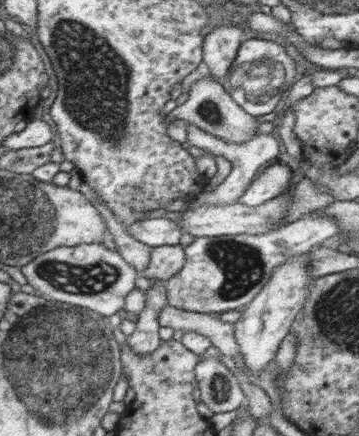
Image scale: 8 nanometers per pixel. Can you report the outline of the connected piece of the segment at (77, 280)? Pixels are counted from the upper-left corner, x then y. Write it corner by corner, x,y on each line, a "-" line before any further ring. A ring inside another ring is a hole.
103,243
59,246
37,255
20,267
27,283
33,286
37,296
59,300
59,304
74,308
95,310
108,318
114,313
123,313
127,295
135,288
139,274
127,263
117,249
110,250

